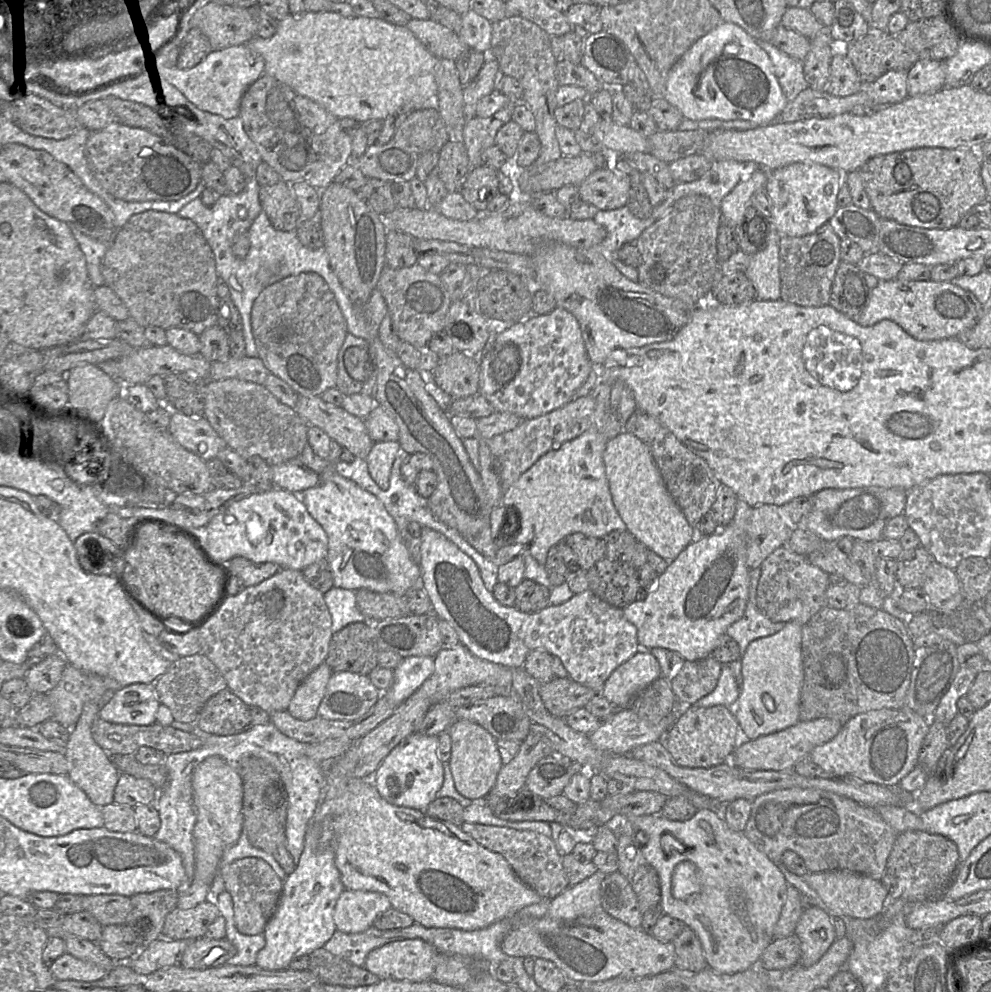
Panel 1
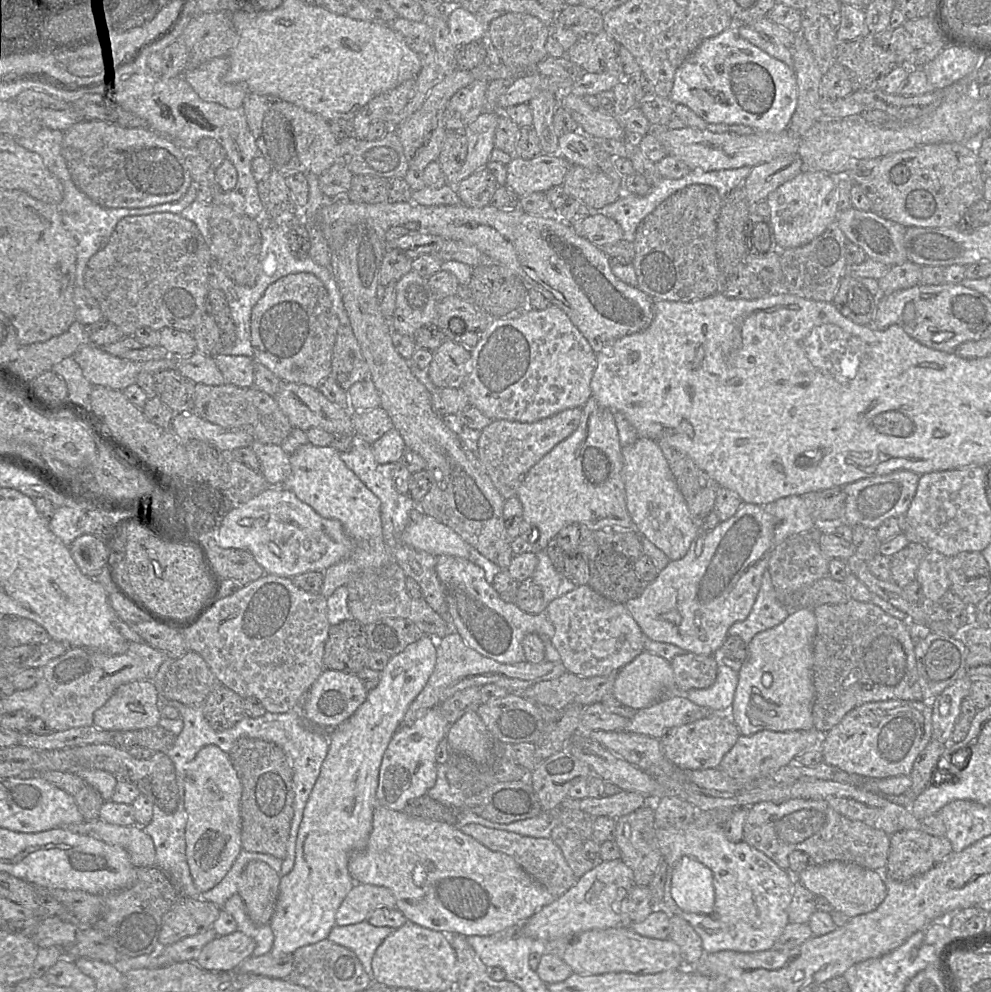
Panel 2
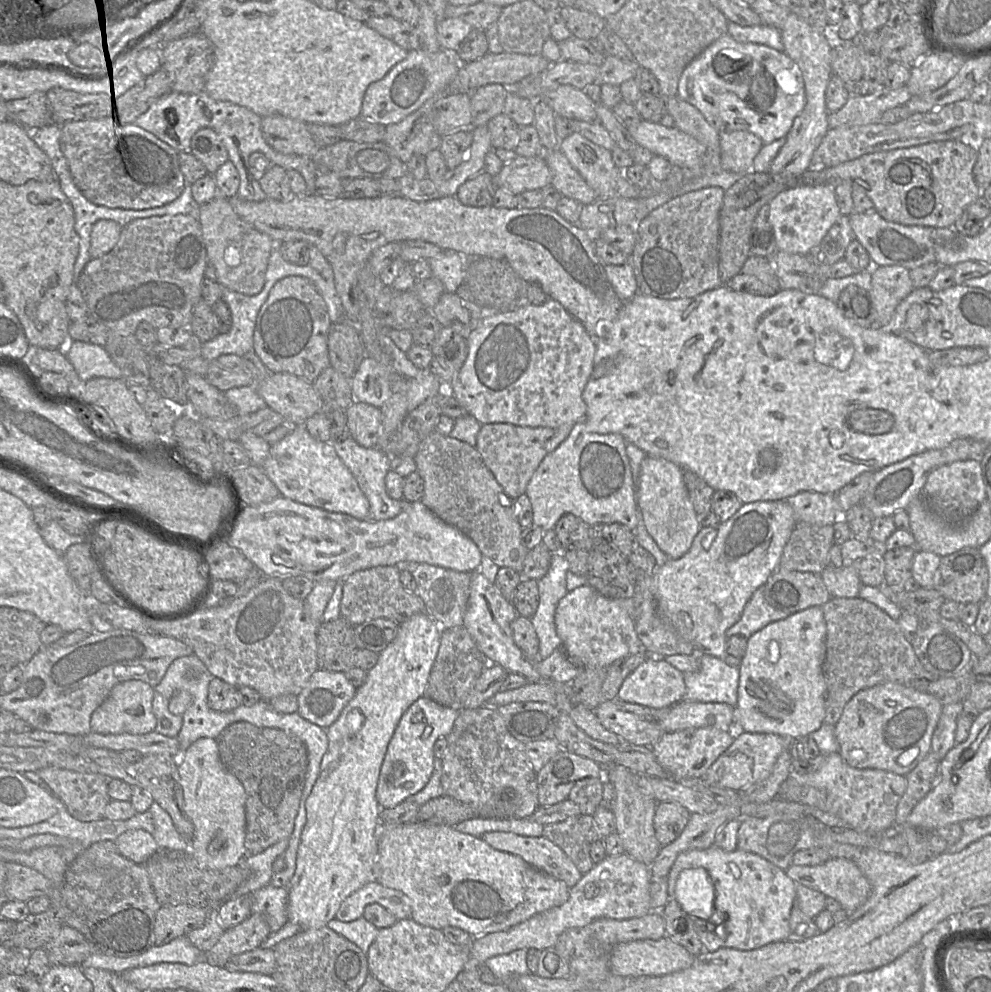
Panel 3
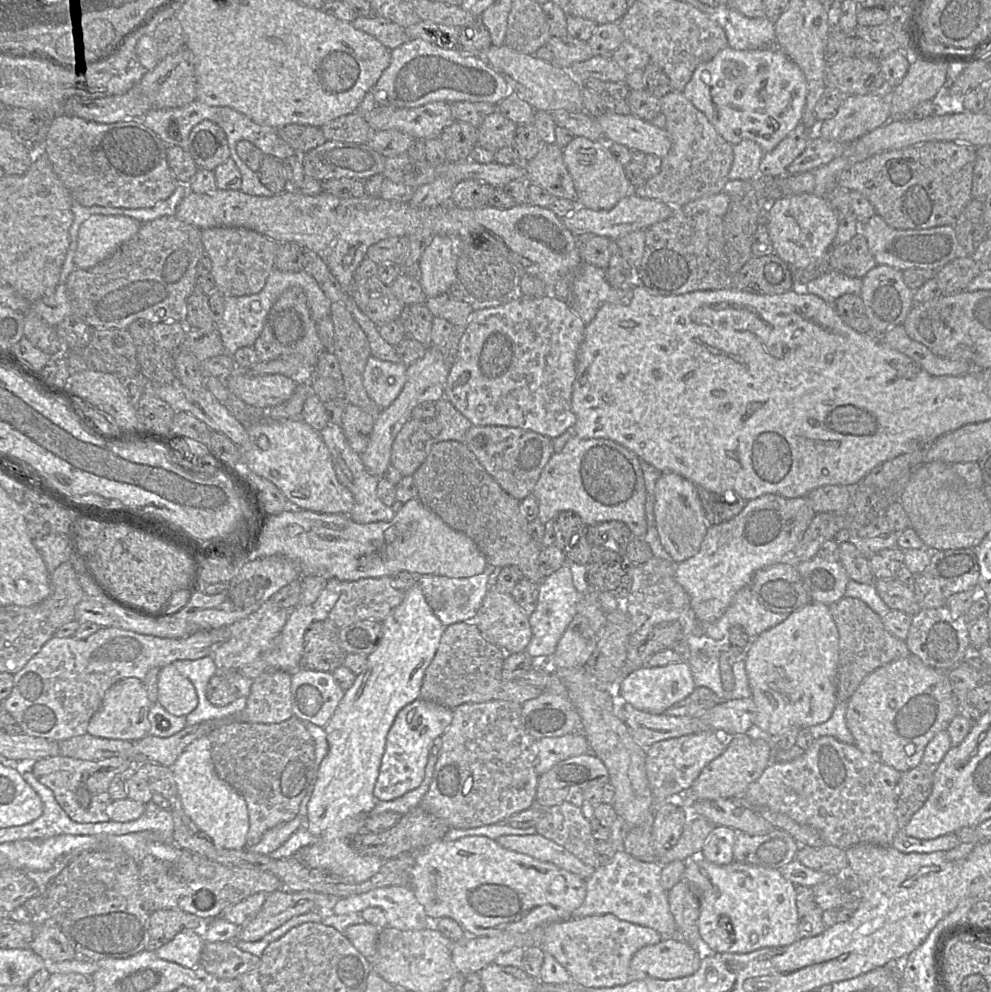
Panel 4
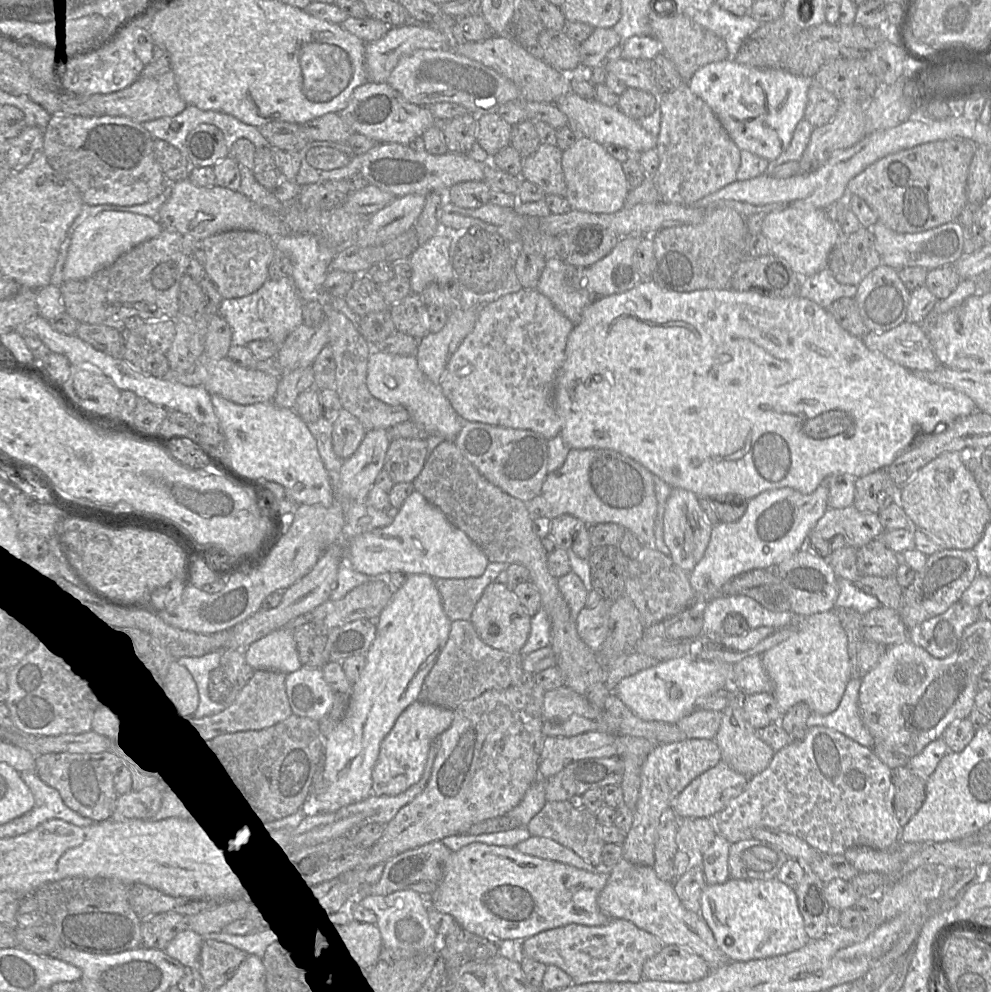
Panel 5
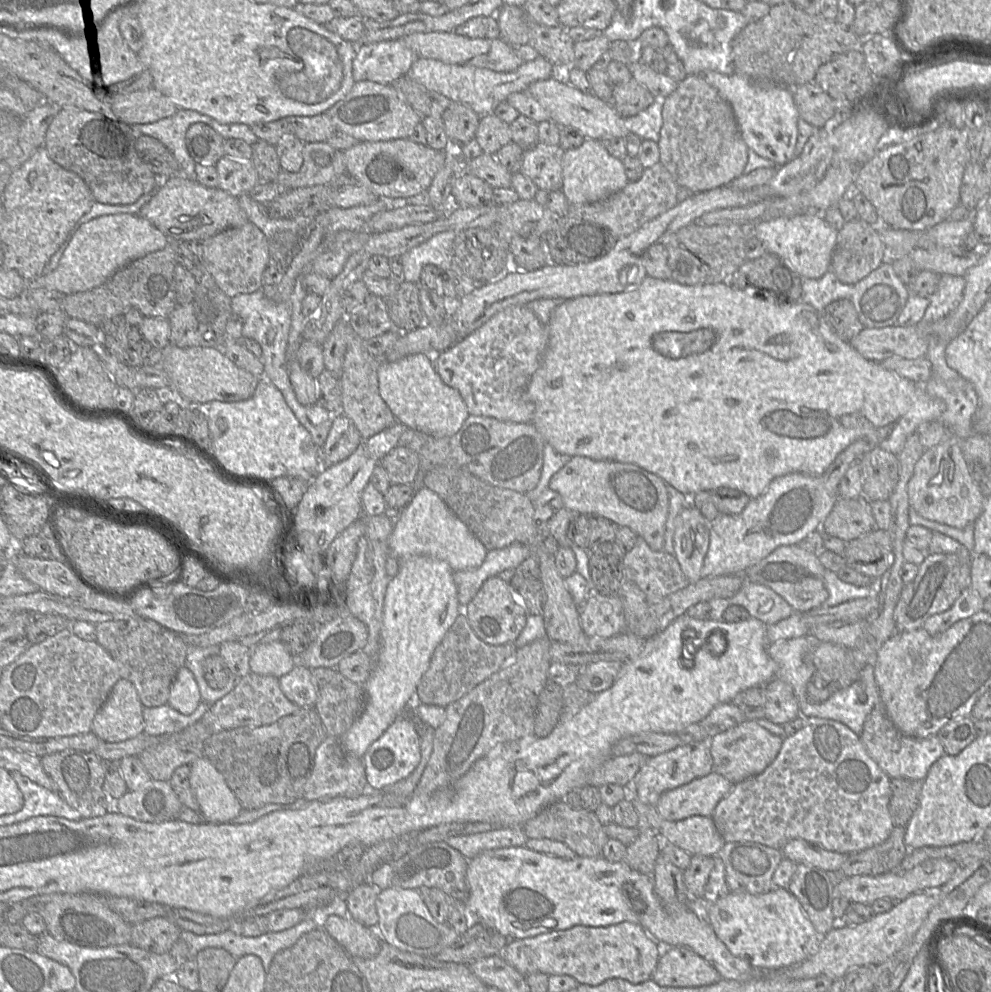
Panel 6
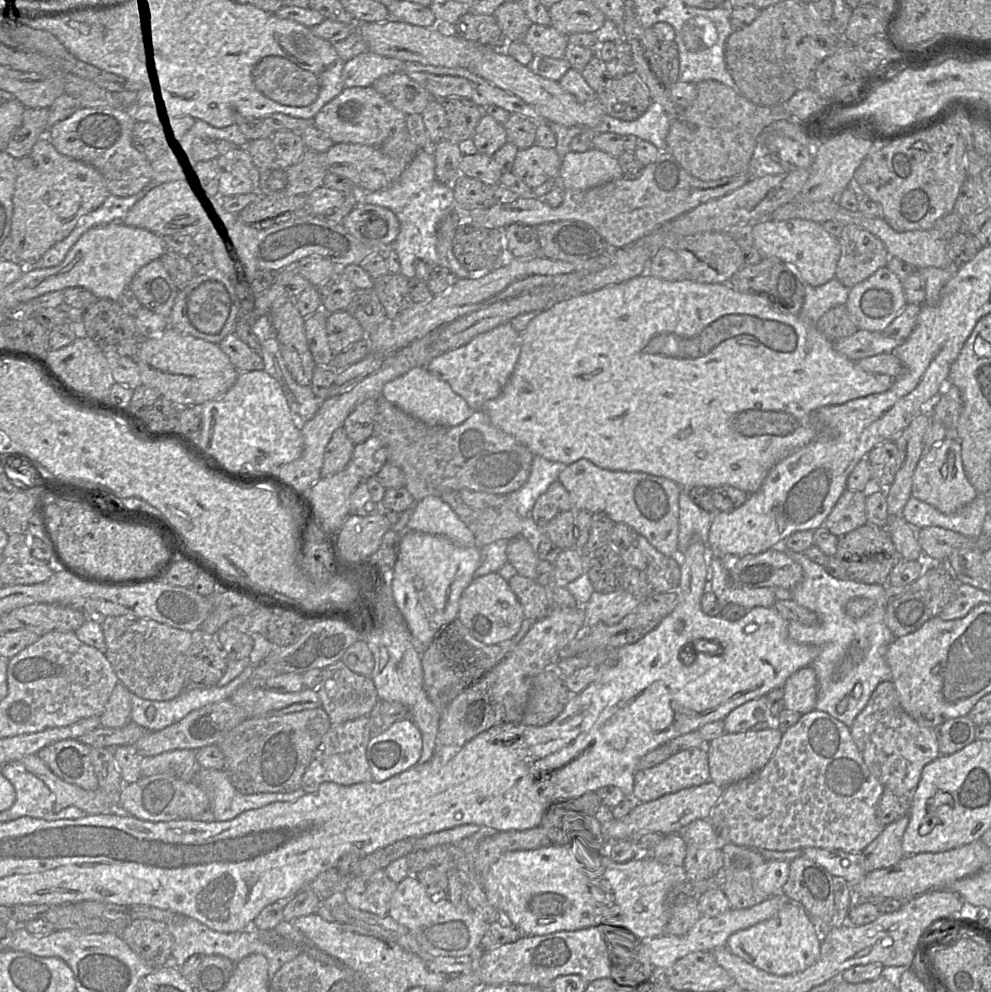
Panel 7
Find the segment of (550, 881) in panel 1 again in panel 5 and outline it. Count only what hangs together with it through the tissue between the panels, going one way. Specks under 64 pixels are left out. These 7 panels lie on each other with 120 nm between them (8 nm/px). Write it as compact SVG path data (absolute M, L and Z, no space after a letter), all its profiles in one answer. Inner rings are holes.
M531 835L528 839L519 842L515 848L524 854L566 863L590 872L604 869L591 865L570 848L546 837Z

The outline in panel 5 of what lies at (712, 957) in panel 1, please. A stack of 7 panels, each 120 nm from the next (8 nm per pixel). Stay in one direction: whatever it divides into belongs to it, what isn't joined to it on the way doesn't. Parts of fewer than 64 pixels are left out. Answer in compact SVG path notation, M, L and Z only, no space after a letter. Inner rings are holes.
M730 878L723 884L706 885L701 895L700 915L729 961L745 962L784 955L802 948L810 941L794 888L777 878Z

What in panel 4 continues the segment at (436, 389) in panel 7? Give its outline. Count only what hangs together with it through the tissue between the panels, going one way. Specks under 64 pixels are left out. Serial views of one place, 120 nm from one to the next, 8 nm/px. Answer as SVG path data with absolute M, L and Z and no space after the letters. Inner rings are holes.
M370 355L367 359L363 372L363 386L369 397L379 406L380 409L388 407L400 394L406 382L407 366L404 363L393 363L382 361ZM393 377L394 383L389 384L388 378Z

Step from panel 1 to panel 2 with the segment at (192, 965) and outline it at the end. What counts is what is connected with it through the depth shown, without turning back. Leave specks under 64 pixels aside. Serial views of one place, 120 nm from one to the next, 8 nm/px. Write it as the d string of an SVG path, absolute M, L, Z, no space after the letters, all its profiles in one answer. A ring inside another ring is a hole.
M236 930L208 942L196 957L195 963L204 970L231 972L237 970L240 963L252 955L254 949L255 941Z

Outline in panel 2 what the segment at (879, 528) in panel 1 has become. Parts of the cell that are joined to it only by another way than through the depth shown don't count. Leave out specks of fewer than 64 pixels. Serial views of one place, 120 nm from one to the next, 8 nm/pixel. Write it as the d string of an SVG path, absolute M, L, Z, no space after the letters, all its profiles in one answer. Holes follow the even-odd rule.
M897 470L842 486L846 494L846 501L841 523L846 523L850 527L862 525L876 530L890 517L904 516L915 495L920 476L909 470Z

